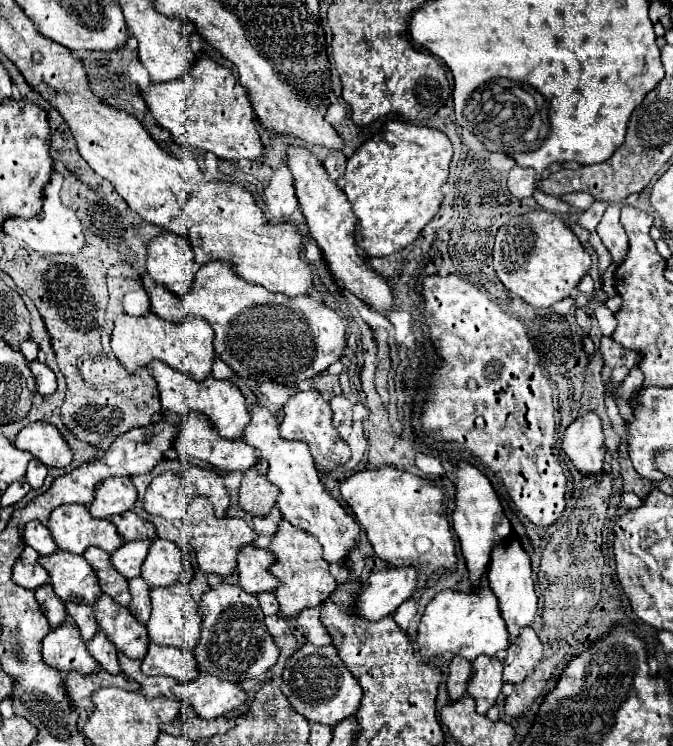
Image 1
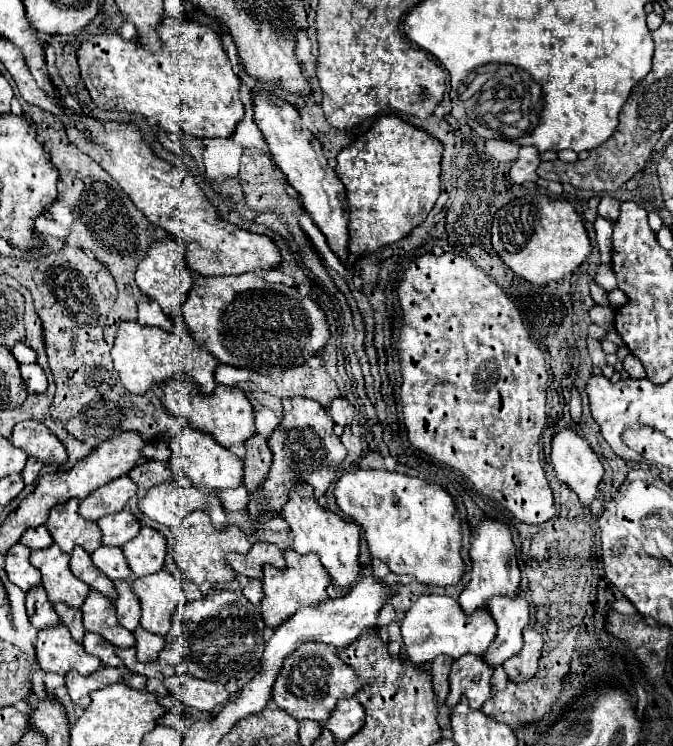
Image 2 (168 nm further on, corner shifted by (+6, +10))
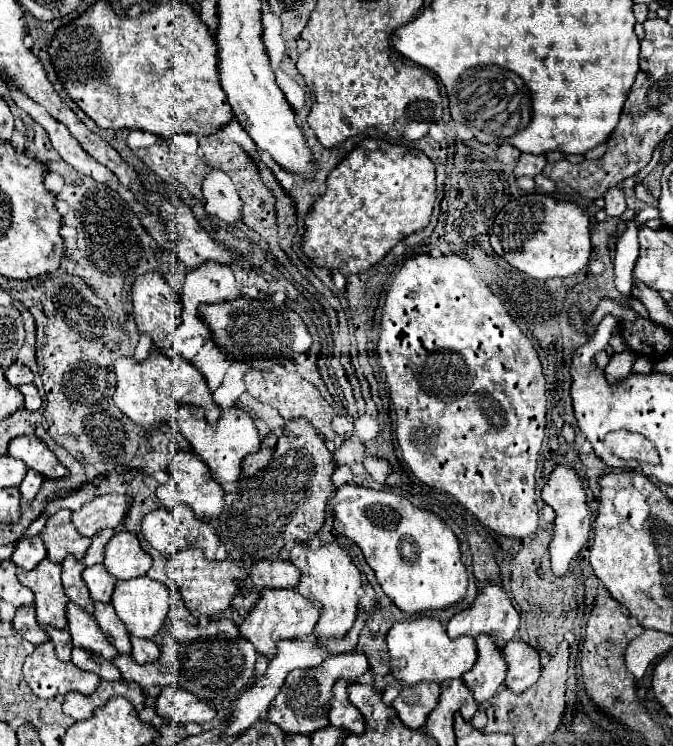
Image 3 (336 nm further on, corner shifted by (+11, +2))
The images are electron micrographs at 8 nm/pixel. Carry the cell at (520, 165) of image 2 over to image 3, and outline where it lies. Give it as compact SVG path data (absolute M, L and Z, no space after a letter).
M521 154L513 174L515 174L515 178L521 178L521 176L529 176L529 178L535 178L537 174L541 174L541 170L543 170L543 166L545 166L545 164L547 164L545 156Z

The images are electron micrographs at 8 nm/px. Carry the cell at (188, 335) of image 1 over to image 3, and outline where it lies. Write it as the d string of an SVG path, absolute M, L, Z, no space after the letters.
M151 352L145 358L145 362L137 362L135 358L117 358L115 374L117 390L113 394L113 402L123 414L127 414L133 422L137 422L143 428L157 426L161 420L169 420L173 412L183 404L201 406L211 426L219 418L221 408L213 402L209 386L205 386L205 378L201 378L199 370L188 361L183 361L180 370L173 366L173 360L163 352Z

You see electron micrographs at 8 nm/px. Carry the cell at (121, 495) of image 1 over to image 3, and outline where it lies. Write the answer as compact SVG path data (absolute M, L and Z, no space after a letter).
M103 494L73 512L71 520L83 536L93 536L101 528L119 528L129 510L129 502L131 498L127 494Z

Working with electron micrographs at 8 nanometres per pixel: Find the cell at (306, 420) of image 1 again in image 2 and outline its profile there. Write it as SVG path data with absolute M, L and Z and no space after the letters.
M292 398L292 408L284 412L280 426L270 436L270 448L274 452L274 460L270 472L262 482L262 490L248 494L248 514L252 522L258 522L254 510L260 514L282 514L284 504L290 500L290 492L296 484L306 482L314 488L314 498L324 500L328 486L336 480L336 470L346 458L346 448L340 438L332 432L334 422L322 406L310 402L310 398Z

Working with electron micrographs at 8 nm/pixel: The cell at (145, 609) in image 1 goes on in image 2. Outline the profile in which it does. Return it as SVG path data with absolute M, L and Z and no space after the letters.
M114 582L114 588L118 592L118 598L114 602L116 606L116 616L118 616L118 622L134 632L140 624L140 606L138 606L138 598L134 598L134 592L130 590L130 584L128 582Z

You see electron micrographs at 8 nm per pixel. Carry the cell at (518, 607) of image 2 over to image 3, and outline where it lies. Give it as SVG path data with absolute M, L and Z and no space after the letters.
M477 638L477 652L477 662L469 672L463 674L463 682L469 686L475 700L479 704L485 704L503 684L507 666L503 650L497 650L497 646L493 646L493 638Z

